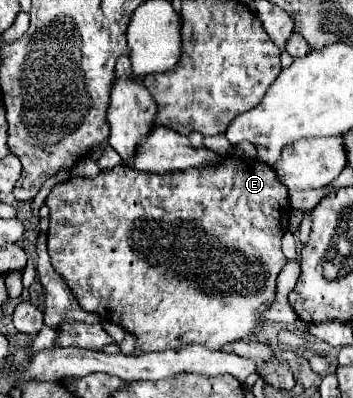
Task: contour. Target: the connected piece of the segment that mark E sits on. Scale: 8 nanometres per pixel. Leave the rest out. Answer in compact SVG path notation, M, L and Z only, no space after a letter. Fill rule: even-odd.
M223 159L213 167L199 167L187 171L171 171L171 173L147 173L127 167L125 163L119 163L111 171L101 171L95 179L71 177L67 181L57 183L47 195L45 203L51 209L49 215L51 225L47 235L49 235L49 257L55 271L71 287L79 305L85 311L97 313L103 321L109 323L115 321L125 331L133 333L137 337L137 349L143 353L179 349L193 343L205 345L209 349L223 349L225 343L247 339L259 327L257 315L261 315L261 311L265 311L265 307L273 303L275 281L283 263L287 261L287 257L281 251L281 237L289 225L291 205L289 205L287 187L279 183L275 171L269 165L257 159Z

